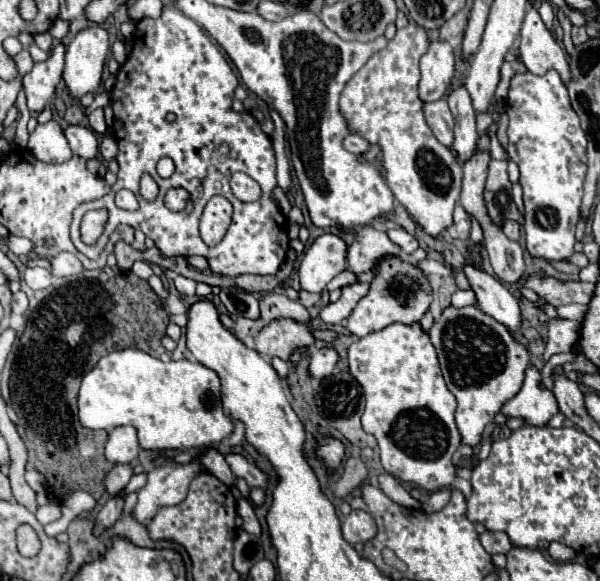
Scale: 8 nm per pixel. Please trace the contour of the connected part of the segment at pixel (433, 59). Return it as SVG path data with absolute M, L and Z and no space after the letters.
M443 40L431 42L427 54L421 58L419 70L419 98L423 102L441 100L447 88L451 86L455 74L455 56L451 46Z

